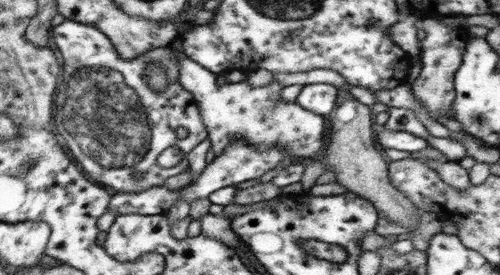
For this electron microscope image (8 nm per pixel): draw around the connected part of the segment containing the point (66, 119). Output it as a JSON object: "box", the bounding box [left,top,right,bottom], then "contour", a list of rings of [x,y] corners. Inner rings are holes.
{"box":[51,20,208,193],"contour":[[[66,20],[62,24],[59,24],[59,26],[53,27],[51,38],[54,40],[56,51],[63,56],[64,63],[62,69],[63,80],[61,80],[61,85],[59,88],[57,88],[57,92],[59,93],[57,94],[57,104],[54,108],[55,124],[57,126],[57,130],[59,130],[58,133],[66,139],[67,145],[73,153],[73,158],[77,160],[76,163],[83,167],[83,173],[89,174],[91,178],[94,178],[94,180],[97,183],[100,183],[103,187],[111,186],[111,188],[116,190],[118,193],[129,193],[143,192],[144,190],[149,190],[153,186],[162,186],[167,178],[177,176],[177,174],[181,174],[182,172],[188,170],[189,161],[186,154],[189,154],[189,152],[193,151],[200,142],[207,139],[208,132],[205,129],[204,123],[202,122],[195,96],[188,90],[185,90],[179,83],[179,59],[177,59],[177,55],[175,55],[172,48],[160,47],[147,51],[147,53],[143,53],[131,61],[125,61],[119,57],[117,49],[113,47],[113,43],[111,43],[108,36],[105,36],[105,34],[101,33],[101,31],[97,30],[97,28],[89,27],[71,20]],[[149,63],[155,63],[155,65],[162,66],[162,69],[166,72],[166,76],[169,78],[169,84],[162,91],[154,91],[148,85],[148,80],[146,79],[144,72],[146,72],[146,67],[149,65]],[[179,127],[187,130],[188,134],[185,138],[178,138],[175,134],[177,128]],[[135,171],[143,172],[143,178],[135,179],[133,177],[133,172]]]}

